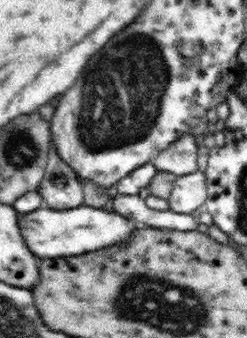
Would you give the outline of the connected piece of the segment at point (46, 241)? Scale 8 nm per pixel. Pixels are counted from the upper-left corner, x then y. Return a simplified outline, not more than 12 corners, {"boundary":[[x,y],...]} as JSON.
{"boundary":[[40,207],[19,214],[40,258],[127,242],[136,224],[110,209]]}

